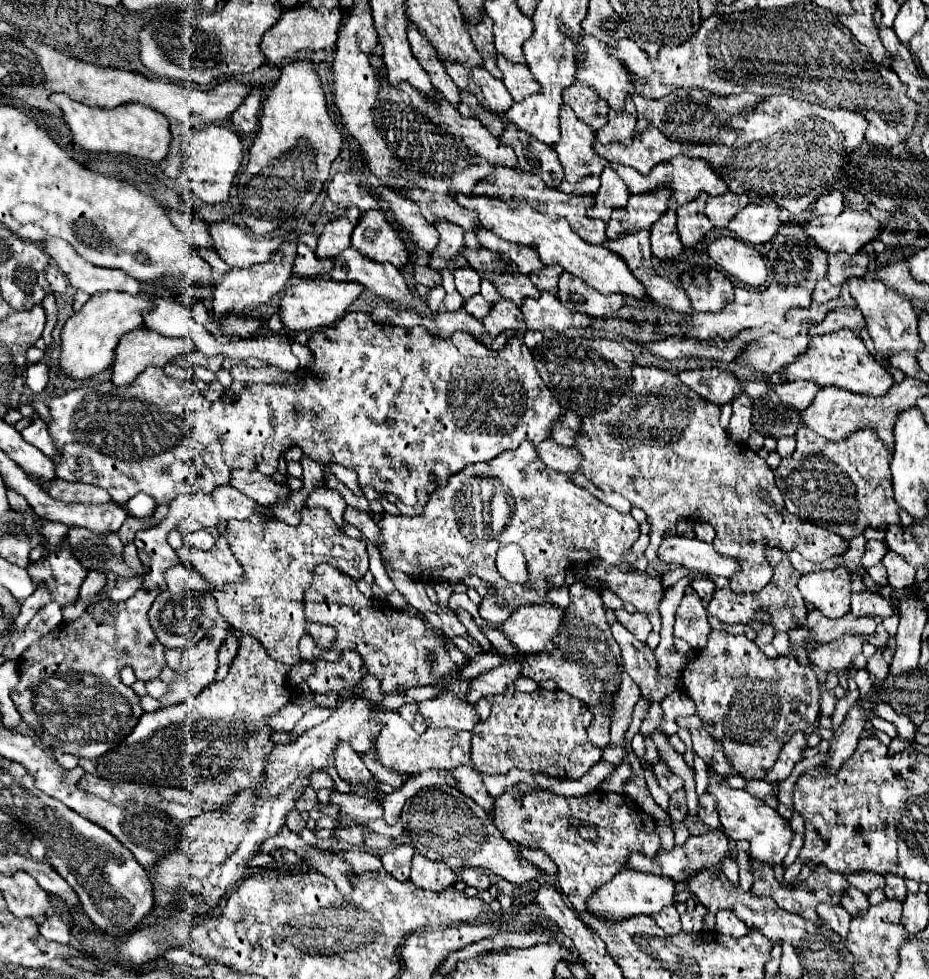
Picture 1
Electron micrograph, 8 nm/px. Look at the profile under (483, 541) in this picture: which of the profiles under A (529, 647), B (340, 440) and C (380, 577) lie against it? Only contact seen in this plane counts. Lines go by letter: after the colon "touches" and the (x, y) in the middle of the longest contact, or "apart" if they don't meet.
A: touches (518, 607)
B: touches (483, 461)
C: touches (381, 559)

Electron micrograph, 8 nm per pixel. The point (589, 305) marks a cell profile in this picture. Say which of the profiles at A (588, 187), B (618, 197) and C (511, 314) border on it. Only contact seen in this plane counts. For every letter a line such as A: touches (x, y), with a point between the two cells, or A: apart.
A: apart
B: apart
C: apart

